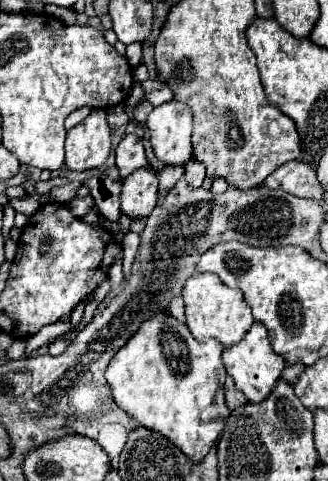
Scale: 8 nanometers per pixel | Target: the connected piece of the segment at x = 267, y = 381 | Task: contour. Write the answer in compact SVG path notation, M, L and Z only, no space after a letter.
M254 322L252 328L248 330L248 334L244 336L244 340L232 348L226 348L224 354L224 366L226 372L234 378L236 386L246 394L246 398L250 402L262 402L264 398L270 396L270 392L274 390L276 382L280 380L280 374L284 370L284 358L280 358L278 354L274 354L272 346L270 346L270 338L268 332L262 324Z

